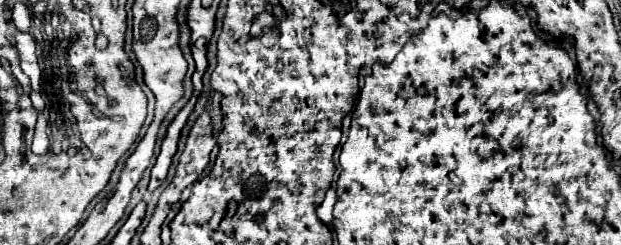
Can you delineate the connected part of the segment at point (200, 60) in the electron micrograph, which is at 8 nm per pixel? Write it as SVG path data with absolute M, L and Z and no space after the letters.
M193 50L193 58L195 58L195 74L193 74L193 84L195 84L195 92L201 90L201 78L207 70L207 52L205 50Z

